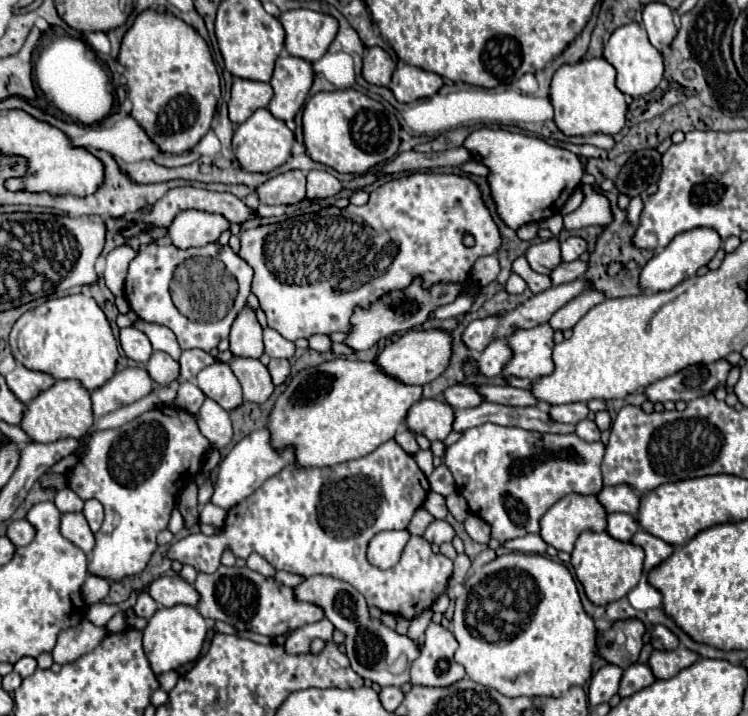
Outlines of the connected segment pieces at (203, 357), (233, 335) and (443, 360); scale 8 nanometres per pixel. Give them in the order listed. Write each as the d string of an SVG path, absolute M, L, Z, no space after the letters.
M194 348L194 350L184 350L184 352L182 352L182 358L180 358L180 378L178 378L178 382L194 380L196 374L198 374L202 368L206 368L206 366L210 366L210 364L214 364L214 362L216 362L216 360L214 360L208 352L204 352L204 350L198 350L198 348Z
M244 308L230 332L230 352L240 358L260 358L264 354L264 344L262 344L262 326L256 320L256 314L252 308Z
M442 328L410 330L398 342L392 342L390 346L384 348L384 352L378 356L378 364L386 374L400 378L404 384L428 384L448 368L452 358L452 344L454 338L450 330Z

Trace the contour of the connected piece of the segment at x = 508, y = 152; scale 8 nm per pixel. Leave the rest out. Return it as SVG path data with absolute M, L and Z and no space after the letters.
M480 128L466 138L464 146L470 152L480 154L482 164L490 168L488 180L498 214L504 220L504 224L514 230L518 230L524 224L542 222L558 214L566 200L582 184L584 170L578 156L564 148L550 146L548 142L536 136L510 132L502 128Z

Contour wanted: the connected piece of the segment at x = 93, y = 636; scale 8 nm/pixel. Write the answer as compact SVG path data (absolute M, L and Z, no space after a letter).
M84 620L76 628L64 630L58 636L58 644L52 650L52 658L60 666L70 664L72 660L84 656L86 652L92 652L100 644L100 640L104 640L104 636L106 636L106 628L98 628L92 622Z

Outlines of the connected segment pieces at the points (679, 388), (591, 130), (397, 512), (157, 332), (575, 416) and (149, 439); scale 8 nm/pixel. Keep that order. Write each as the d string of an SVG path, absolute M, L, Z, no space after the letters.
M718 360L712 364L694 364L666 376L646 388L646 396L650 402L666 402L666 400L694 400L700 394L714 392L716 386L726 384L726 376L730 372L730 362Z
M603 57L592 58L592 60L582 60L578 64L564 64L558 68L558 72L552 78L550 86L550 102L554 106L554 122L564 132L566 136L586 136L586 134L616 134L624 128L626 120L626 102L624 94L616 88L614 84L616 70L612 64L608 64Z
M390 440L376 448L376 452L370 452L368 456L348 460L344 464L336 464L336 468L290 468L286 466L282 472L276 476L268 478L252 496L236 504L228 516L236 520L228 520L224 524L224 532L219 535L207 536L204 534L190 534L178 542L174 542L168 548L168 558L178 560L182 564L190 564L198 572L212 574L220 566L220 556L226 548L234 552L234 556L248 558L248 554L256 552L264 556L276 570L286 570L302 576L314 576L314 574L324 574L324 576L336 576L338 580L350 582L360 594L366 596L368 606L376 606L382 612L392 612L396 616L404 618L414 618L422 610L430 608L436 600L436 596L444 590L444 584L448 582L452 568L446 570L436 570L440 566L452 566L452 560L434 554L430 550L430 544L420 538L412 536L402 552L400 562L396 568L390 570L380 570L374 568L366 560L366 548L368 542L374 534L382 530L402 530L410 524L414 512L424 504L426 496L430 492L430 484L426 474L420 470L416 464L414 456L404 452L396 440Z
M138 320L134 326L148 336L154 350L162 350L162 352L170 354L172 358L176 358L178 340L176 340L176 336L170 328L160 326L160 324L150 324L150 322L144 322L144 320Z
M574 402L574 404L560 404L560 406L550 406L548 414L554 422L570 422L578 424L588 416L588 406L584 402Z
M158 406L136 420L124 424L116 430L92 432L86 452L80 462L68 474L68 486L82 498L96 498L104 504L106 516L102 528L94 534L96 546L92 550L88 570L90 574L104 576L108 580L120 580L144 570L152 552L156 550L156 536L160 530L166 530L170 512L176 506L178 492L192 482L202 470L202 462L210 452L210 442L200 434L196 418L176 406Z

